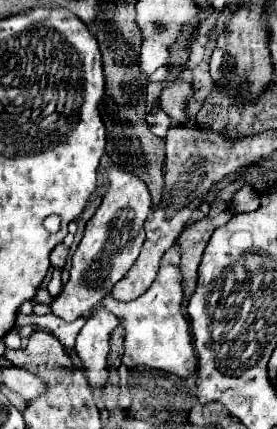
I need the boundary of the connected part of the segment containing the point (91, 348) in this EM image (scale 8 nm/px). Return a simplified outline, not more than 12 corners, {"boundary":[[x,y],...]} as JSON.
{"boundary":[[99,308],[81,328],[75,354],[103,394],[109,340],[119,320]]}

